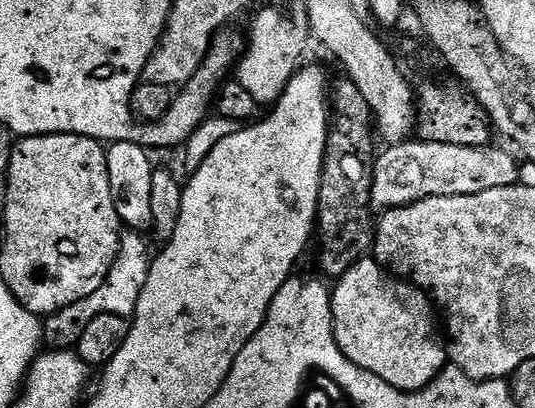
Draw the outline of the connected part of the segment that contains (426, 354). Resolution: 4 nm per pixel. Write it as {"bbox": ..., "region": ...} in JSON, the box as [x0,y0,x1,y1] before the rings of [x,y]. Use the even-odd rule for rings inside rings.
{"bbox":[331,258,446,392],"region":[[[375,258],[359,260],[354,266],[350,266],[350,270],[346,270],[346,274],[339,277],[339,279],[335,281],[335,284],[331,289],[332,329],[336,335],[338,346],[342,350],[342,354],[346,354],[346,358],[350,358],[350,362],[354,362],[358,366],[370,370],[370,374],[378,374],[378,378],[382,378],[382,382],[386,382],[390,386],[394,386],[403,392],[417,392],[418,390],[422,390],[444,371],[446,367],[446,344],[442,339],[441,329],[440,332],[436,329],[436,320],[438,324],[438,312],[434,307],[433,301],[430,299],[429,293],[393,276],[392,273],[389,272],[388,269],[383,268]]]}

